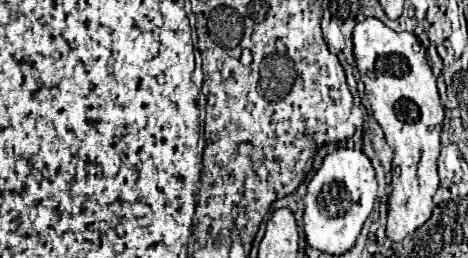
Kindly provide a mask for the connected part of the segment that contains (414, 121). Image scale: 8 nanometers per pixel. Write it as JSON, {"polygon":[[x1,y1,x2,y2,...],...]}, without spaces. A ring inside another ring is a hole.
{"polygon":[[366,18,358,22,354,28,354,56,356,66,366,72,364,86,366,98,374,110,374,120,384,130,386,142,394,150,392,162,392,194,388,200,388,222,386,222,386,236,394,242,402,242,408,234,420,228,434,210,434,194,438,190,438,170,436,160,440,156,440,134,442,134,442,120,444,108,440,102,440,94,436,88,436,78,432,68,426,62,426,50,418,42,416,34,412,32,394,32,384,26,378,18]]}

